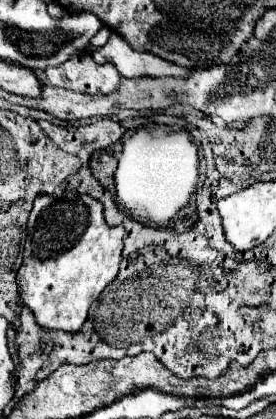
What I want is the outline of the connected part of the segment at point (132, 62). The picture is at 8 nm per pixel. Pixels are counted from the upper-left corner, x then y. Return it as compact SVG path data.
M111 33L107 45L93 49L91 57L97 63L113 63L121 77L185 77L189 69L173 65L169 61L163 61L161 57L155 57L153 53L139 53L131 49L131 45L119 37L117 33Z

